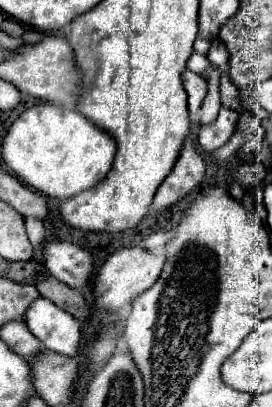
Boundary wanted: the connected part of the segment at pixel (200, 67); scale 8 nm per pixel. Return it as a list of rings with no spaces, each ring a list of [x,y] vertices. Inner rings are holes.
[[[194,52],[194,54],[190,56],[190,60],[188,60],[188,70],[196,72],[196,74],[206,74],[206,70],[212,70],[212,68],[214,68],[214,66],[210,64],[210,60],[208,60],[204,54]]]

